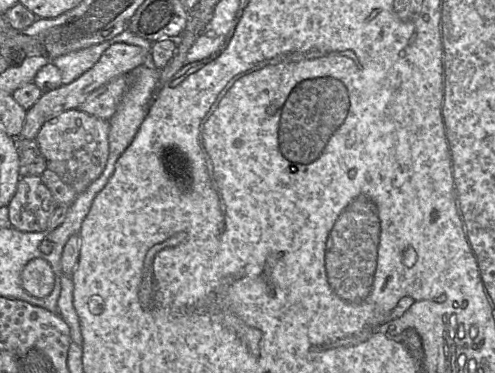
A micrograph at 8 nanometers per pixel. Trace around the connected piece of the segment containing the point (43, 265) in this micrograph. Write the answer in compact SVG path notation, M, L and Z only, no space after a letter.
M42 258L30 260L21 275L22 286L30 295L43 298L54 288L55 276L51 265Z

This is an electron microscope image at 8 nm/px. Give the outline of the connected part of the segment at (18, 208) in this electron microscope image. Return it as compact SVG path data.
M33 175L20 177L7 207L12 227L24 232L45 232L57 203L41 177Z

